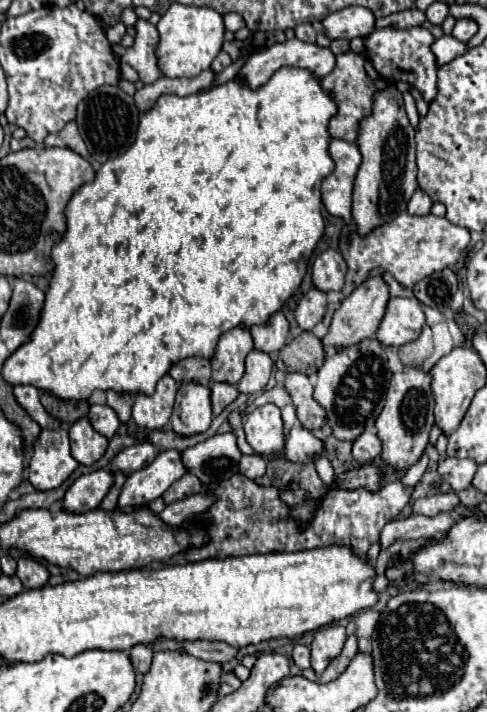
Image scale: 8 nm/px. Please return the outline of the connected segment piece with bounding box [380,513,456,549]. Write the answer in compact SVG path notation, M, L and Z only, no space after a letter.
M448 513L436 515L436 517L412 515L408 519L388 521L384 525L384 531L382 531L382 537L380 537L380 549L388 549L394 541L440 535L440 533L448 531L454 523L456 523L456 519L452 519Z

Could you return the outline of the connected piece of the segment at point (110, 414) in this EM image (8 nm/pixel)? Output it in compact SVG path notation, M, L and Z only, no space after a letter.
M92 405L88 419L92 423L92 427L102 433L106 439L112 439L112 435L118 431L120 427L120 419L116 415L116 411L108 405Z

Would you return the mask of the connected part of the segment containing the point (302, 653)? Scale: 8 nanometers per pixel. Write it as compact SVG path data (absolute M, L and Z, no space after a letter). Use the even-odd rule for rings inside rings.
M294 645L294 653L292 653L292 659L294 663L300 667L300 669L308 669L310 667L310 649L306 645Z

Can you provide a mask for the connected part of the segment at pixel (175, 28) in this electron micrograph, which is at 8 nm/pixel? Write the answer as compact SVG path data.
M172 3L156 25L160 41L154 47L158 67L164 77L196 77L210 67L212 59L220 53L224 43L224 19L220 13L208 7L190 7Z

